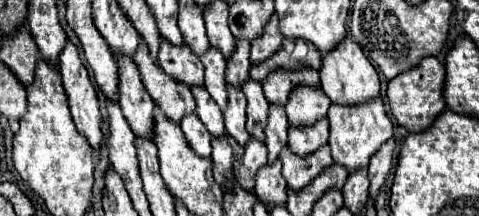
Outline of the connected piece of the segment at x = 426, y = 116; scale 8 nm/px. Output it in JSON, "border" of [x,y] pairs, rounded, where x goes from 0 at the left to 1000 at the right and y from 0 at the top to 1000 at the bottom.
{"border":[[[883,269],[879,296],[862,315],[862,333],[854,324],[820,361],[808,398],[808,454],[825,565],[854,611],[887,611],[908,565],[908,546],[929,509],[925,389],[929,389],[929,306],[912,269]]]}

